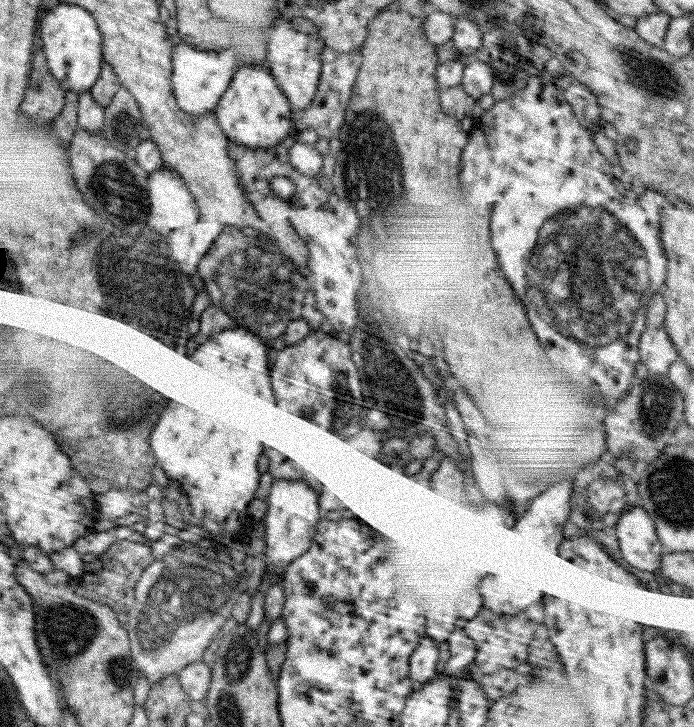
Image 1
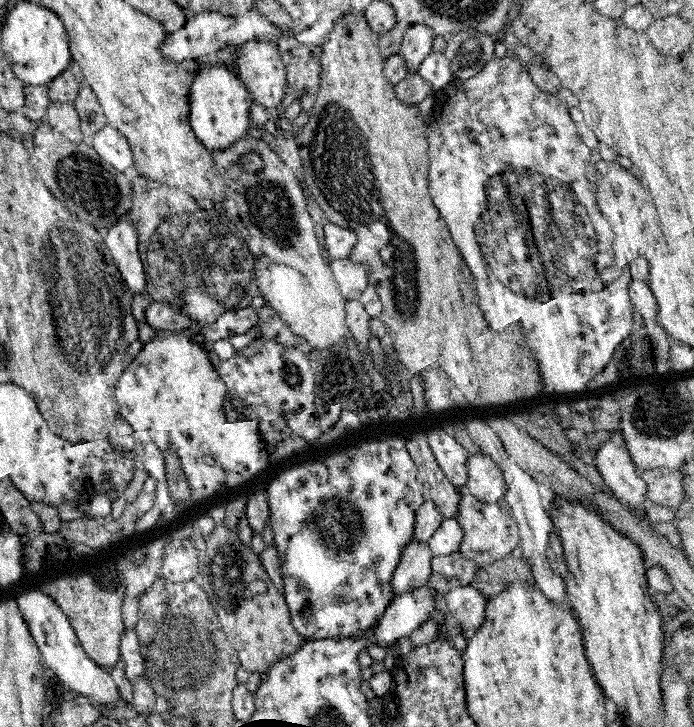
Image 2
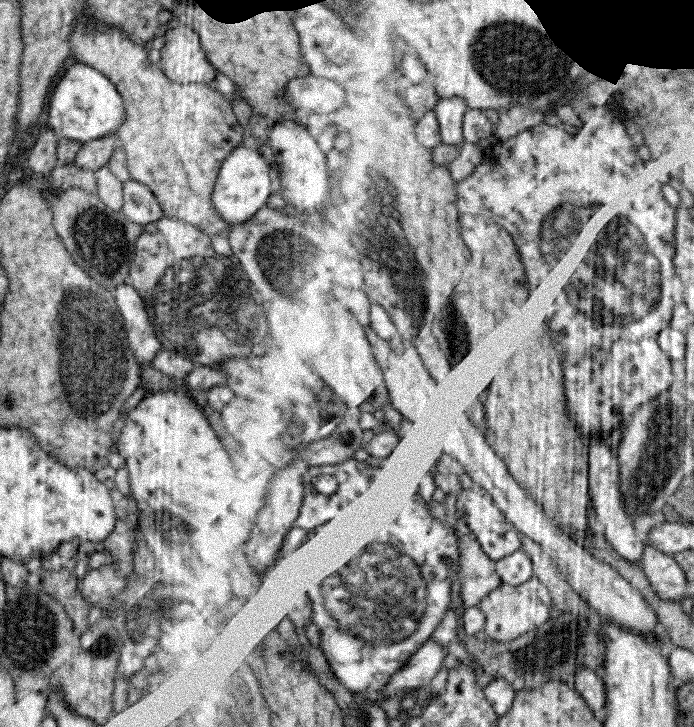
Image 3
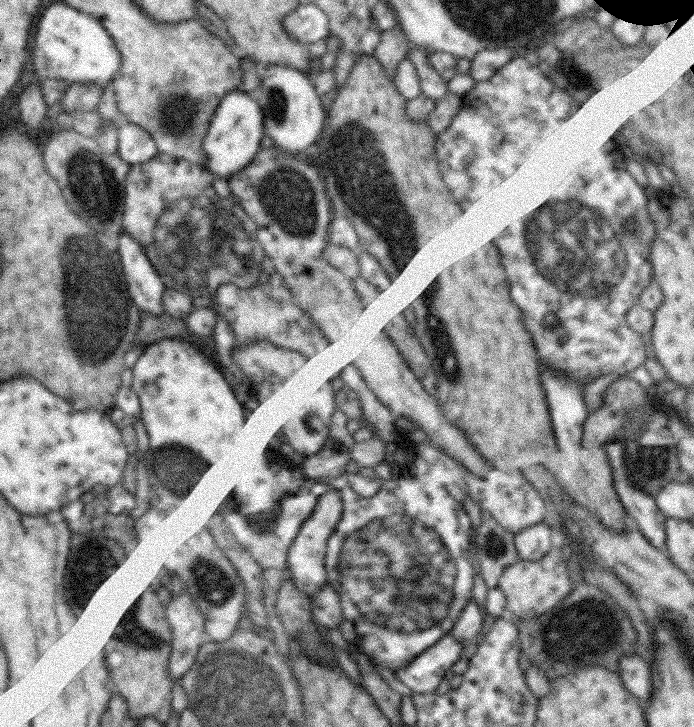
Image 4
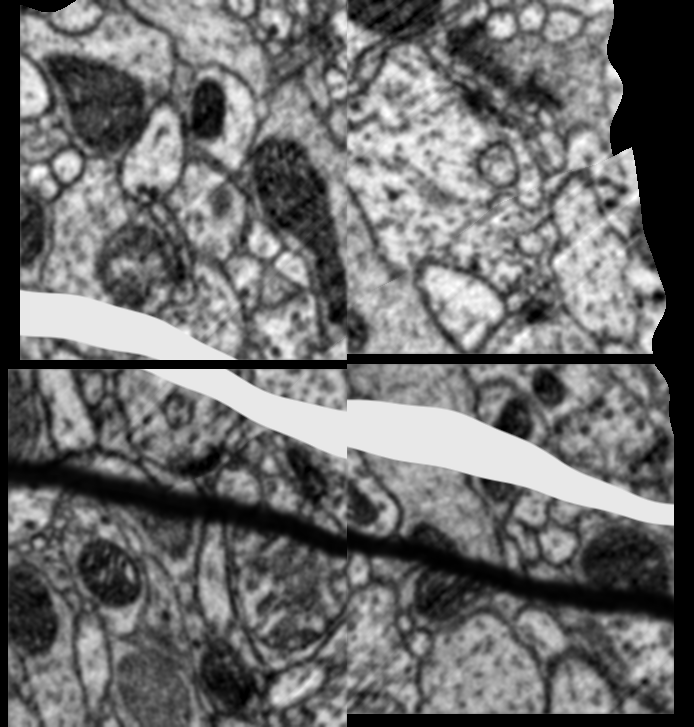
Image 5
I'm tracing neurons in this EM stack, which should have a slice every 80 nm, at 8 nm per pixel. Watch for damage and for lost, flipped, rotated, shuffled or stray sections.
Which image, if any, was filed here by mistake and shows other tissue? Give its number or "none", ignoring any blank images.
none

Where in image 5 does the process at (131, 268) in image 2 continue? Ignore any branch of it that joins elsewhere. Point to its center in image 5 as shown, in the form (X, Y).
(71, 429)

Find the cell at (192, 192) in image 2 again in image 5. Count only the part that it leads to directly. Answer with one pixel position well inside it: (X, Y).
(103, 84)

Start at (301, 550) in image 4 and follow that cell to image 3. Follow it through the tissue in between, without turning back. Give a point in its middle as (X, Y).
(282, 507)

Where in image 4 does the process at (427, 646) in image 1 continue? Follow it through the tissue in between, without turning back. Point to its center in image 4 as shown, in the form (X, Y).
(423, 676)

